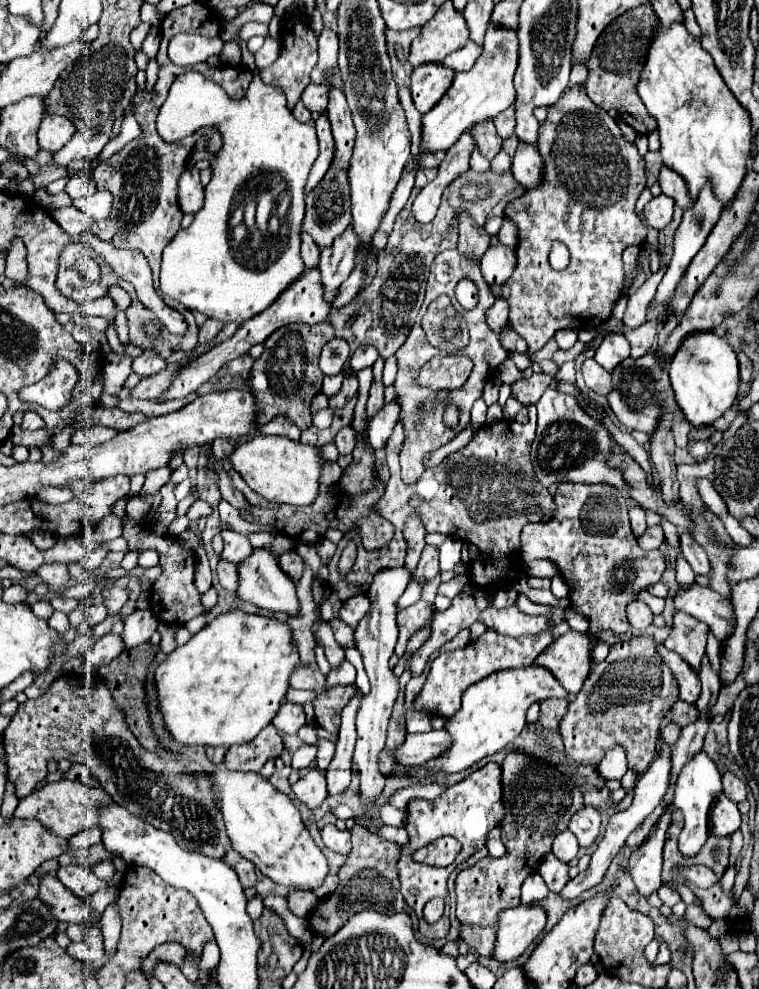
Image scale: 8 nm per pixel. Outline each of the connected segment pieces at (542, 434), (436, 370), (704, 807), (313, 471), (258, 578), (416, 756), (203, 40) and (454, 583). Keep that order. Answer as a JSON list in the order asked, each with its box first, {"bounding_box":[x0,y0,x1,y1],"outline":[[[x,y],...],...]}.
[{"bounding_box":[531,388,625,492],"outline":[[[547,388],[547,390],[543,392],[543,396],[539,398],[539,402],[535,404],[535,408],[537,408],[537,432],[535,432],[535,440],[533,440],[533,444],[531,444],[531,462],[533,462],[535,476],[537,476],[537,480],[539,480],[543,486],[549,488],[549,486],[557,484],[559,480],[573,480],[573,482],[607,482],[607,484],[613,484],[615,488],[619,488],[619,490],[625,492],[625,488],[621,488],[621,476],[617,476],[617,472],[609,472],[609,468],[605,468],[605,448],[609,448],[609,440],[613,440],[611,434],[607,432],[607,428],[603,428],[599,422],[595,422],[591,416],[587,416],[587,414],[579,408],[579,404],[575,402],[575,398],[571,398],[571,396],[567,396],[567,394],[561,394],[561,392],[555,392],[553,388]]]},{"bounding_box":[421,356,473,390],"outline":[[[435,356],[421,368],[421,384],[433,390],[461,388],[473,370],[473,362],[467,356]]]},{"bounding_box":[673,752,723,858],"outline":[[[699,752],[695,754],[695,758],[691,762],[685,764],[679,780],[677,780],[677,788],[675,788],[675,800],[673,800],[673,806],[679,808],[685,816],[685,826],[679,834],[679,852],[687,858],[691,856],[697,856],[699,850],[703,848],[703,844],[707,842],[707,832],[709,832],[709,810],[711,810],[711,804],[715,802],[715,798],[723,792],[723,786],[721,786],[721,774],[715,766],[715,762],[705,754],[705,752]]]},{"bounding_box":[227,434,337,506],"outline":[[[257,434],[249,442],[235,444],[233,450],[227,454],[231,468],[241,474],[251,490],[261,494],[269,502],[277,504],[293,504],[293,506],[307,506],[313,504],[319,492],[319,474],[323,460],[337,460],[335,444],[327,444],[323,448],[305,446],[301,442],[291,442],[281,436],[263,436]]]},{"bounding_box":[237,548,299,616],"outline":[[[255,548],[249,560],[239,566],[239,590],[237,596],[245,602],[251,602],[259,608],[271,610],[271,612],[283,612],[287,616],[297,616],[299,614],[299,600],[295,594],[295,584],[289,582],[289,576],[283,576],[281,568],[277,568],[277,556],[273,556],[269,550]]]},{"bounding_box":[391,730,449,766],"outline":[[[431,730],[425,734],[407,734],[405,742],[399,744],[391,754],[397,764],[417,766],[437,758],[441,752],[445,752],[445,746],[449,746],[449,736],[443,730]]]},{"bounding_box":[169,34,223,68],"outline":[[[177,34],[169,42],[169,58],[181,68],[191,68],[199,62],[205,62],[211,54],[221,54],[221,48],[223,42],[217,36]]]},{"bounding_box":[438,575,469,600],"outline":[[[459,575],[453,578],[449,582],[441,583],[438,588],[438,593],[445,595],[451,600],[457,596],[464,587],[464,585],[469,581],[468,576]]]}]

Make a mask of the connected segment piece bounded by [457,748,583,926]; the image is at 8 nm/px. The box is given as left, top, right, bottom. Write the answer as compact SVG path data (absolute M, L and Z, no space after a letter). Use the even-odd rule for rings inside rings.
M517 748L507 752L501 770L505 816L499 826L507 854L503 858L483 858L457 876L457 920L469 926L493 926L501 908L515 908L519 904L523 880L537 874L555 836L567 830L569 816L583 804L583 792L569 776Z

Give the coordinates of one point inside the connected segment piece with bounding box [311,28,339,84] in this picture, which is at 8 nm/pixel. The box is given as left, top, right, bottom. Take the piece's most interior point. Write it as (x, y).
(328, 42)

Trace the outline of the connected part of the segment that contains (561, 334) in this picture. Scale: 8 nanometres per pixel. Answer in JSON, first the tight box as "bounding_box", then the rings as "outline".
{"bounding_box":[554,327,578,350],"outline":[[[567,327],[558,330],[554,337],[560,349],[568,350],[577,342],[578,332],[575,328]]]}

